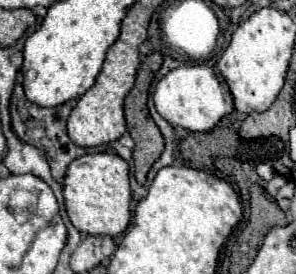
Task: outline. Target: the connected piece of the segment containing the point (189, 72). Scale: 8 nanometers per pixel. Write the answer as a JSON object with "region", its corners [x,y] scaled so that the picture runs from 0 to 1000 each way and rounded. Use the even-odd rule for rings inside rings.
{"region":[[[615,237],[601,252],[581,252],[561,281],[534,296],[520,332],[520,383],[574,456],[676,485],[723,471],[757,420],[791,401],[780,336],[743,310],[730,266],[693,237]]]}

